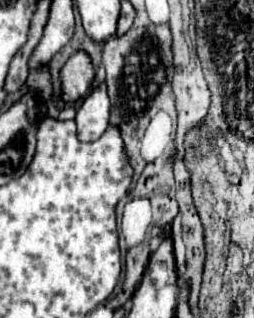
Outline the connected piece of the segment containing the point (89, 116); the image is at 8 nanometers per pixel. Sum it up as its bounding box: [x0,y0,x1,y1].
[76,84,110,142]

